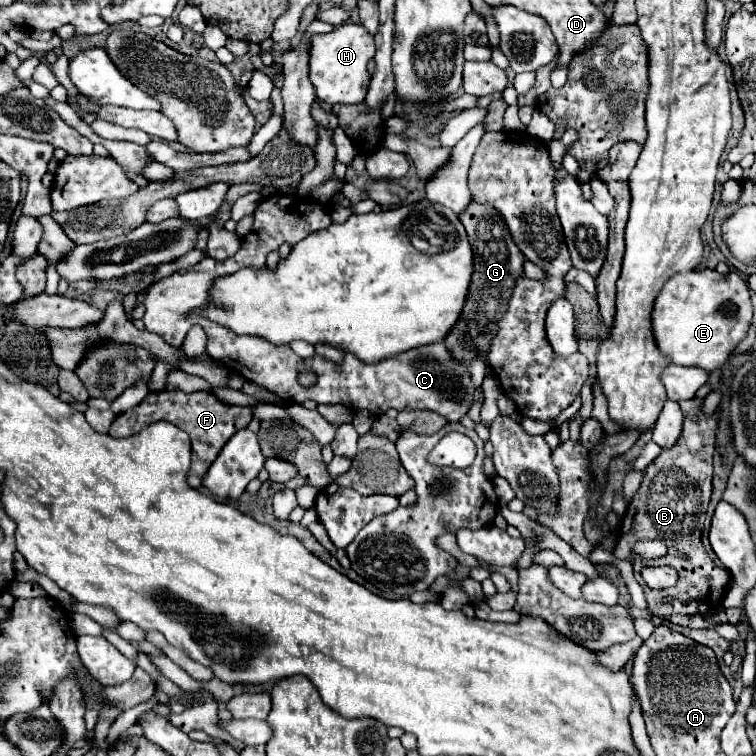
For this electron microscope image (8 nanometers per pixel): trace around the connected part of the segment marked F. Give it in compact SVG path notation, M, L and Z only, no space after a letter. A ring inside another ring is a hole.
M159 391L159 393L149 393L137 407L131 411L119 413L109 429L111 437L129 437L147 427L149 423L155 421L169 421L189 433L191 437L191 451L193 451L193 461L191 461L191 471L187 475L187 481L191 483L193 489L203 487L203 477L211 463L217 459L221 447L229 441L229 437L241 429L247 427L251 421L251 409L243 405L229 405L219 401L213 393L199 391L199 393L185 393L185 391Z

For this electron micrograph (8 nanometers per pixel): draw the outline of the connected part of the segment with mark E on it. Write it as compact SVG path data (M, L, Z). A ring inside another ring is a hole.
M695 269L687 273L675 273L663 285L651 311L651 331L659 351L671 363L713 371L727 361L727 357L737 347L737 343L747 335L751 317L753 317L753 307L749 299L749 289L747 283L737 273L721 275L715 269Z

